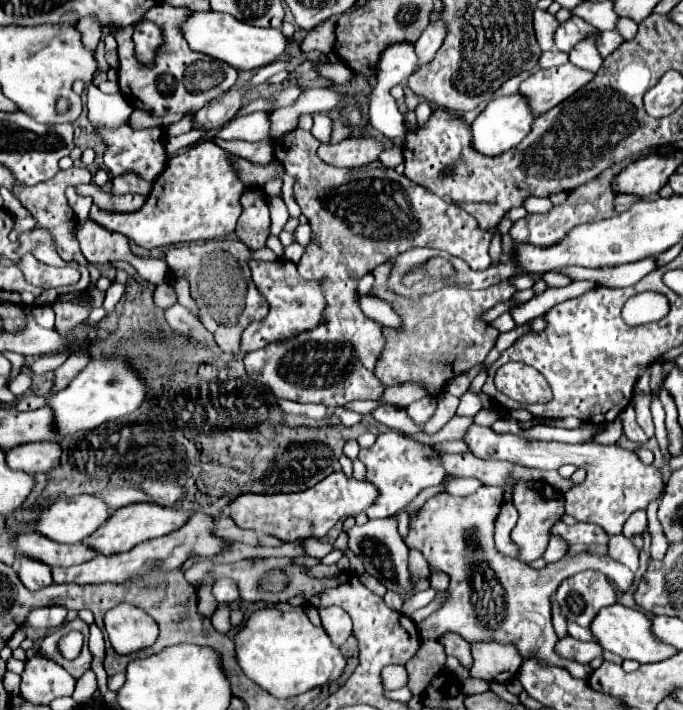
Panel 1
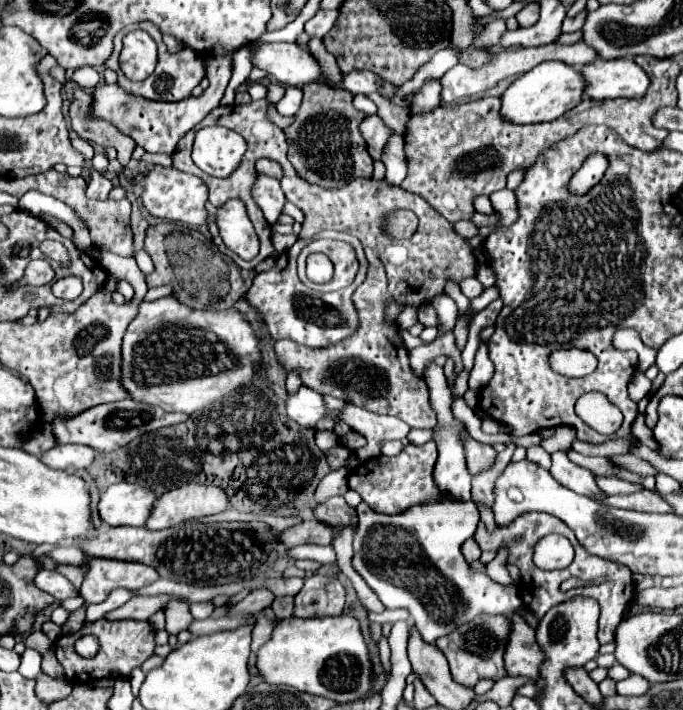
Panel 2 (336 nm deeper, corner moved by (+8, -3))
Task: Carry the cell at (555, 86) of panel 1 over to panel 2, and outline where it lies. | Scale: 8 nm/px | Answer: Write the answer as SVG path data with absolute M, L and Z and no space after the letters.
M598 59L582 69L586 79L586 97L612 99L644 97L650 85L648 73L634 59Z

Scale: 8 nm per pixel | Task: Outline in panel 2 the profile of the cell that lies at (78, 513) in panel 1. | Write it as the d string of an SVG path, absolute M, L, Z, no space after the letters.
M116 483L108 487L98 503L98 513L108 525L142 527L152 513L156 495L138 483Z

